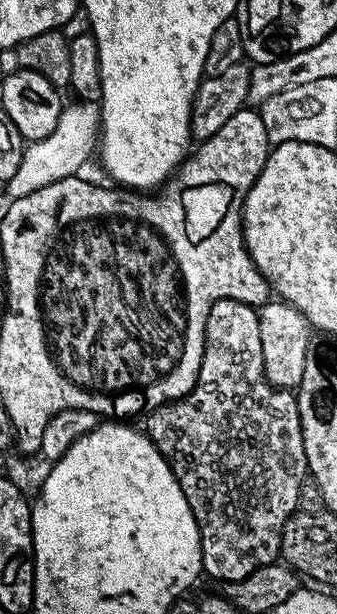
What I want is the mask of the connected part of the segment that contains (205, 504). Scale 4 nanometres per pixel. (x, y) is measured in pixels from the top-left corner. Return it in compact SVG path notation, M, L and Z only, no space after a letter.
M222 298L213 304L209 312L209 320L205 324L205 348L201 356L201 368L195 381L195 387L188 394L176 400L158 406L156 410L146 415L145 433L161 452L164 461L169 464L181 492L185 492L185 500L189 500L189 508L199 525L199 539L203 549L203 574L206 577L216 578L219 584L236 582L248 578L257 568L267 566L280 557L279 545L285 528L285 520L299 509L298 494L304 479L308 477L307 457L305 444L301 436L301 420L299 419L299 399L292 391L280 390L271 385L265 376L263 357L261 356L261 328L259 316L254 305L238 298Z

